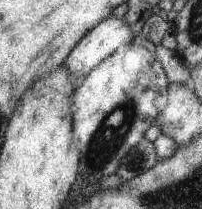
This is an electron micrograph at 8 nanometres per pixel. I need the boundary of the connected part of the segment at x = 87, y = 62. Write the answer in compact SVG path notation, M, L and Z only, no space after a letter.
M108 17L99 27L89 31L64 63L73 75L75 87L78 88L91 71L119 47L135 42L135 36L124 17Z

